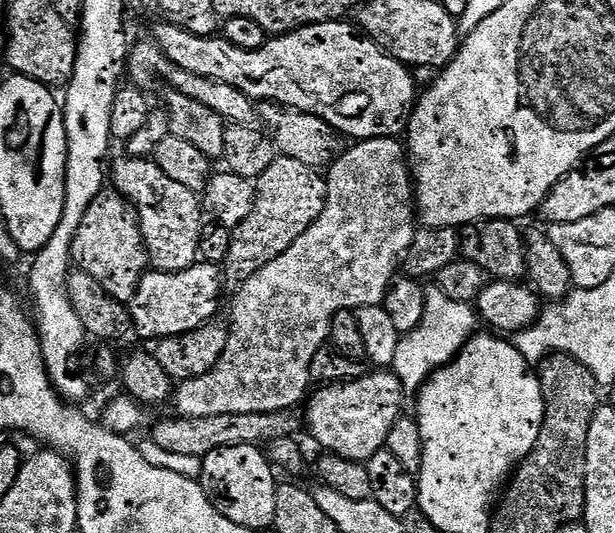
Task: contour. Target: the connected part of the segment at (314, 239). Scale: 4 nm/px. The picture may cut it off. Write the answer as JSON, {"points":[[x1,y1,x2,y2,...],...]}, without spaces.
{"points":[[393,137,388,139,362,139,349,145,353,147,347,148,346,151,344,148,337,158,329,164,327,178,325,179,325,208,323,213,319,213,319,217,311,225,311,229,307,229,307,233,303,233,303,237,299,237,299,241,295,241,295,245,291,245,291,249,287,249,287,253,279,253,279,257,275,257,275,261,263,265,263,269,259,269,259,273,255,273,255,277,251,277,243,286,236,288,234,295,237,296,233,299,233,312,227,316,229,324,227,349,223,349,223,357,219,357,219,361,206,375,198,379,186,379,176,388,176,414,180,418,219,417,227,413,277,412,285,408,296,408,304,402,310,390,312,382,310,377,312,358,315,357,321,347,326,346,331,321,335,317,335,313,340,311,356,311,358,307,379,307,384,304,389,282,398,274,399,264,404,260,407,249,411,245,415,234,415,226,413,227,413,219,415,223,413,176,406,148,402,144,400,147,397,142,398,140]]}

